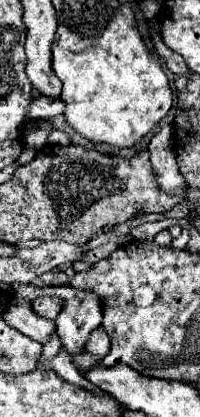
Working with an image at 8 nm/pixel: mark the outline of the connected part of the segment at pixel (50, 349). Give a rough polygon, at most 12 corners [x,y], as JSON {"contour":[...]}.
{"contour":[[56,332],[43,345],[42,357],[53,358],[61,348]]}

